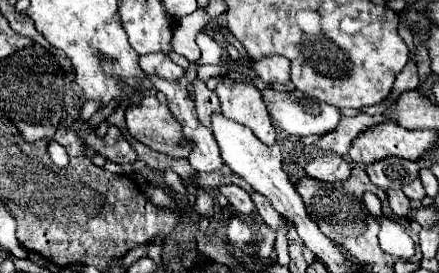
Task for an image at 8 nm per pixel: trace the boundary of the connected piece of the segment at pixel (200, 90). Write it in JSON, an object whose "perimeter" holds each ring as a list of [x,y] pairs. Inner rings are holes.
{"perimeter":[[[194,78],[192,84],[194,84],[194,102],[196,102],[198,118],[204,126],[208,126],[210,124],[210,114],[220,108],[218,96],[216,96],[214,90],[208,90],[206,82],[200,80],[200,78]]]}

